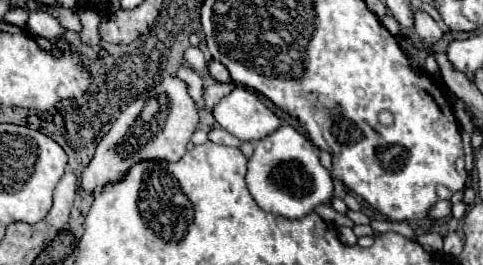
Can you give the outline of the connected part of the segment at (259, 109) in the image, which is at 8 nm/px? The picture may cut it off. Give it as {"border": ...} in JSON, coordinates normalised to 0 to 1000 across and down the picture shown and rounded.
{"border":[[[491,325],[441,415],[445,453],[495,528],[540,528],[582,475],[573,430],[553,408],[528,347]]]}

